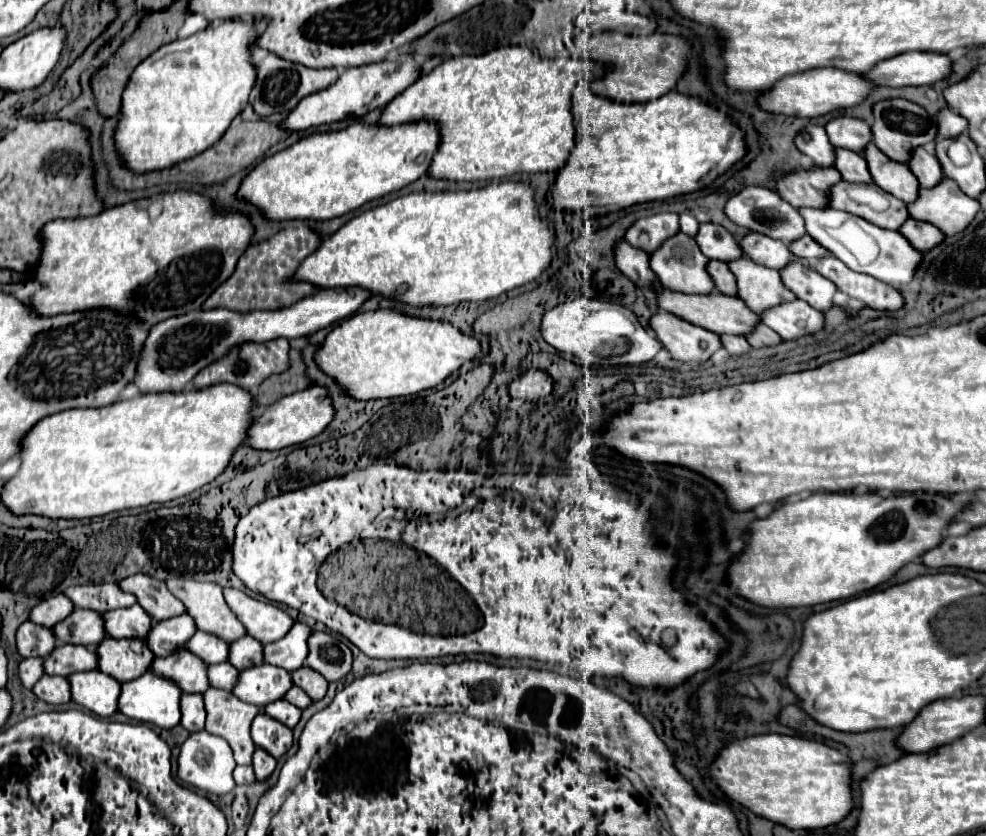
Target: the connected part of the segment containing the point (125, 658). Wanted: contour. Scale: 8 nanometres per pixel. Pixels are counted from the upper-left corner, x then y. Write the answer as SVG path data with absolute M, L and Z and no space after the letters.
M105 638L101 646L97 646L99 656L99 670L115 678L117 682L129 682L139 676L143 676L151 664L155 654L145 648L143 654L135 654L129 648L129 640L117 640L117 638Z

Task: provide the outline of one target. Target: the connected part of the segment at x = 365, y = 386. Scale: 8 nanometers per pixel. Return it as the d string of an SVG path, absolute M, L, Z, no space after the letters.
M395 308L361 312L343 320L323 342L315 360L353 398L393 398L435 388L481 352L475 336L463 334L447 320L403 314Z

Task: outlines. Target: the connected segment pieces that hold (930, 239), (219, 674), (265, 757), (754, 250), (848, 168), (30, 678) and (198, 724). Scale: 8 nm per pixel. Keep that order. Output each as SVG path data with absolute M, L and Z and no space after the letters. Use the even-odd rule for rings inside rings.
M909 218L905 226L901 226L901 234L921 252L931 250L945 240L945 234L939 228L933 228L929 222L921 222L915 218Z
M223 662L217 666L209 666L209 682L213 688L221 688L221 690L233 690L237 684L239 672L237 668L233 668L233 664Z
M257 748L253 754L253 768L255 768L257 780L265 780L275 770L275 758L263 748Z
M751 232L745 238L739 238L739 246L751 260L775 270L785 268L791 258L787 244L759 232Z
M837 150L837 162L835 168L841 172L845 182L853 184L873 184L871 172L867 168L867 162L861 154L853 154L851 150ZM857 180L869 180L869 182L857 182Z
M25 658L19 664L19 678L25 688L33 688L45 676L43 658Z
M183 694L181 696L181 726L189 732L205 728L205 708L203 694Z

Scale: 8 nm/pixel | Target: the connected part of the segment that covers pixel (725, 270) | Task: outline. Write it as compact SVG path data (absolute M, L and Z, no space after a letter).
M711 260L707 264L707 272L711 274L711 278L713 278L713 282L715 282L715 286L717 286L717 290L721 294L737 296L737 280L735 280L735 276L731 274L731 270L729 270L729 266L725 262Z

